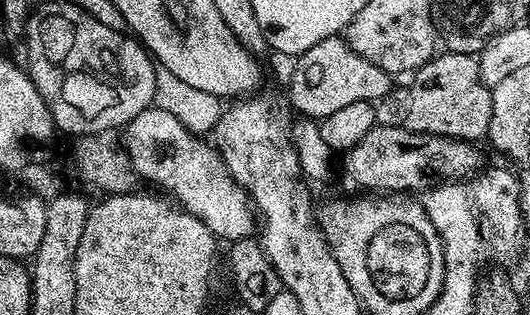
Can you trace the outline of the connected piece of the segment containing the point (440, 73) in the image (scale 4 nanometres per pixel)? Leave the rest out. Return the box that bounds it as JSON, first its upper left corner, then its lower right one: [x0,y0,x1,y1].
[404,52,493,144]

